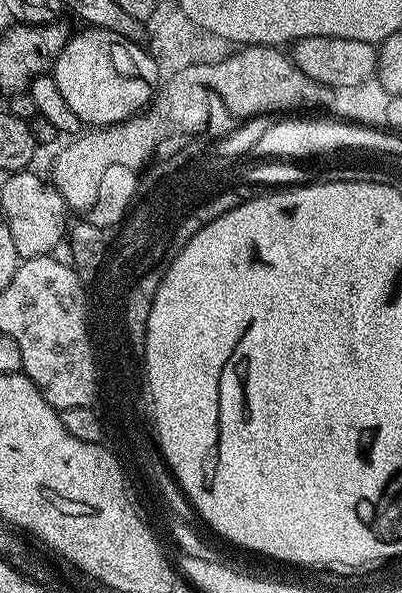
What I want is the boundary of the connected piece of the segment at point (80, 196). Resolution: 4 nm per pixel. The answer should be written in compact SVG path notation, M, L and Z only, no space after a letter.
M280 47L249 50L246 54L223 62L222 65L204 65L195 70L184 71L174 81L164 81L158 87L149 108L119 123L118 126L105 126L92 129L72 137L67 147L60 149L49 167L50 181L54 182L57 192L67 203L67 209L90 205L89 199L95 198L99 179L108 163L121 162L126 166L139 166L157 144L164 144L181 128L205 130L207 106L211 98L223 98L230 111L239 110L241 120L267 114L270 110L287 110L291 102L304 106L307 110L328 110L328 115L342 113L342 99L346 90L336 86L326 86L311 80L291 61L290 53Z

